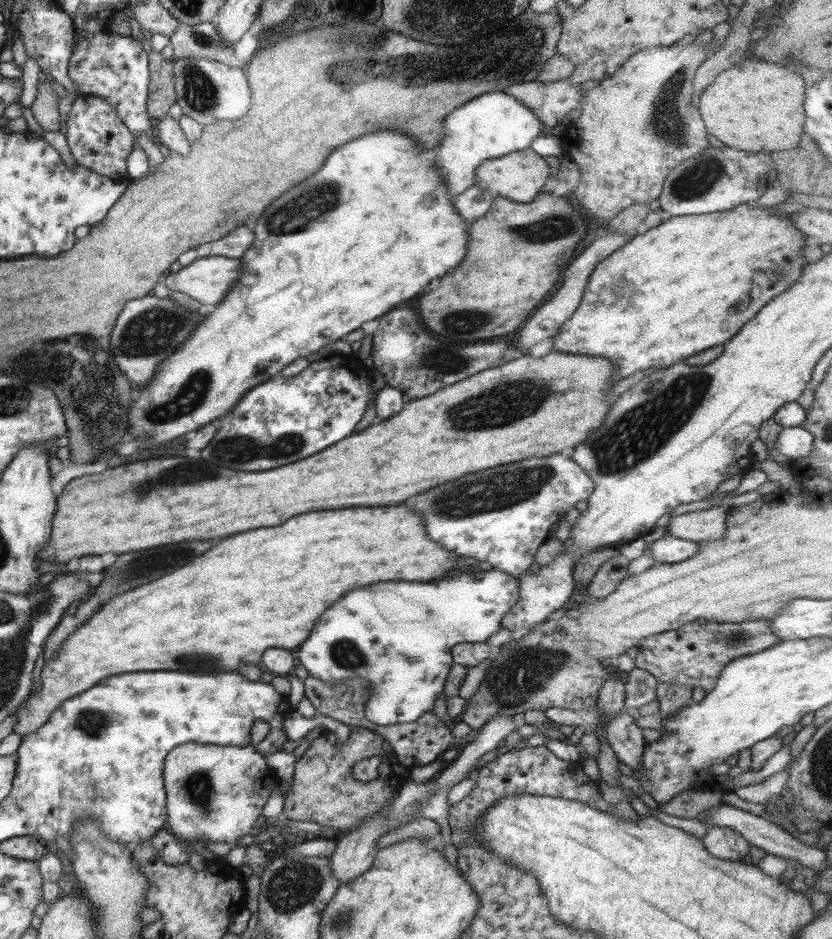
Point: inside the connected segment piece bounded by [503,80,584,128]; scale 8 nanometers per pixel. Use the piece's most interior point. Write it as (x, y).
(550, 102)

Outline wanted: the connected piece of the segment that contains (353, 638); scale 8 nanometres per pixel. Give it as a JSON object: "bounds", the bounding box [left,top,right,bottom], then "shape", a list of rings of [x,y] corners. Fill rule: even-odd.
{"bounds":[294,566,519,726],"shape":[[[485,566],[478,567],[473,570],[473,572],[467,570],[465,574],[459,574],[457,578],[441,578],[441,580],[433,580],[433,582],[427,582],[427,584],[419,584],[419,582],[385,582],[385,584],[381,584],[381,588],[375,588],[375,584],[371,584],[371,586],[353,590],[353,592],[347,592],[343,598],[339,598],[337,602],[333,602],[333,604],[319,616],[319,620],[315,622],[315,626],[313,626],[309,638],[299,646],[299,652],[294,652],[295,661],[301,664],[311,677],[319,678],[323,683],[329,683],[329,685],[345,681],[345,679],[355,676],[367,679],[367,683],[369,683],[369,696],[367,696],[367,700],[365,700],[364,717],[369,722],[377,724],[377,726],[413,722],[419,717],[424,717],[425,714],[433,708],[437,697],[444,691],[445,679],[447,679],[449,669],[451,669],[452,665],[452,658],[450,655],[451,648],[453,648],[455,644],[463,642],[485,643],[490,636],[493,636],[500,629],[501,618],[509,612],[518,598],[519,584],[517,578],[503,571]]]}

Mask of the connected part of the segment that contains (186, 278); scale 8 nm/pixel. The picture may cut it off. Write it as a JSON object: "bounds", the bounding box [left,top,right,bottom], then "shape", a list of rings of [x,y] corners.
{"bounds":[162,256,241,304],"shape":[[[223,256],[197,258],[188,266],[182,267],[177,273],[162,278],[169,293],[178,291],[189,298],[197,300],[199,304],[219,304],[229,292],[230,287],[241,276],[240,260]]]}

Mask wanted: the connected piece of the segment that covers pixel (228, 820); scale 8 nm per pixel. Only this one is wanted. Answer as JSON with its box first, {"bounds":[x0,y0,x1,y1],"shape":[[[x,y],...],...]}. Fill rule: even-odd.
{"bounds":[163,743,280,846],"shape":[[[186,743],[183,745],[175,746],[165,758],[163,764],[163,787],[166,792],[166,816],[164,827],[167,831],[171,832],[175,838],[180,841],[186,841],[192,845],[198,846],[201,843],[221,842],[228,845],[233,845],[241,836],[250,832],[252,825],[258,820],[258,817],[262,816],[263,805],[267,802],[267,798],[271,794],[272,789],[275,788],[275,784],[280,781],[277,774],[272,770],[271,767],[267,766],[263,755],[259,755],[255,750],[254,746],[247,745],[243,747],[237,746],[215,746],[215,745],[203,745],[196,743]]]}

